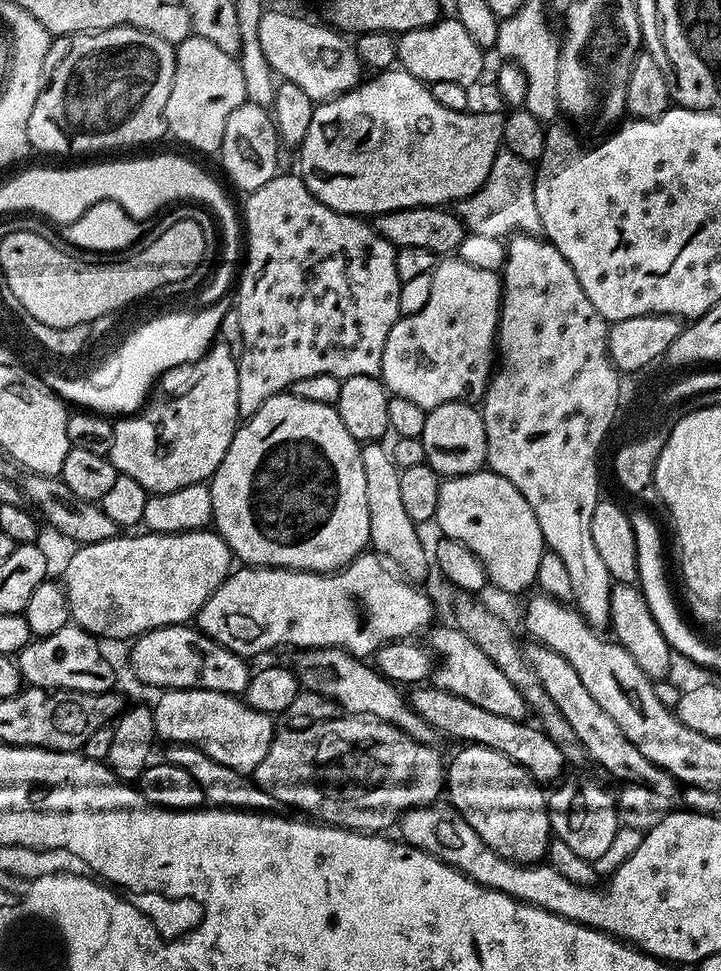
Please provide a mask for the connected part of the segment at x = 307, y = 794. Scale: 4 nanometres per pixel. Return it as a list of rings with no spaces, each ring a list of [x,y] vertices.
[[[343,714],[334,721],[322,721],[320,724],[314,724],[308,729],[287,729],[277,731],[272,738],[270,750],[266,750],[266,758],[262,758],[262,762],[258,762],[254,773],[254,779],[258,786],[262,786],[262,790],[266,790],[266,794],[270,794],[270,798],[274,798],[277,805],[288,808],[297,808],[297,813],[307,814],[309,817],[315,818],[317,821],[323,822],[334,828],[350,828],[354,832],[366,832],[369,834],[380,834],[397,823],[404,813],[412,808],[417,808],[423,804],[434,804],[441,799],[442,793],[446,788],[446,764],[435,751],[433,745],[423,744],[414,738],[410,738],[402,730],[398,730],[394,726],[390,726],[381,720],[374,720],[370,716],[354,716],[351,714]]]

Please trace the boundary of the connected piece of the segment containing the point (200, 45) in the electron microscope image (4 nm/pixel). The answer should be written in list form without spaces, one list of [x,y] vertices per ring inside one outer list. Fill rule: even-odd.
[[[195,34],[187,36],[175,45],[176,69],[170,86],[170,98],[166,98],[164,123],[176,140],[197,148],[200,152],[219,153],[222,134],[226,134],[226,118],[247,101],[246,81],[242,76],[239,59],[226,54],[209,38]]]

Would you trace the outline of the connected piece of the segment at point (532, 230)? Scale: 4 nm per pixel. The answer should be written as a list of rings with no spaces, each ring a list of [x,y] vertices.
[[[501,150],[490,166],[486,182],[474,194],[459,201],[458,215],[465,229],[474,234],[486,234],[489,238],[504,238],[509,234],[536,234],[541,231],[538,206],[534,203],[536,173],[529,161],[518,154]]]

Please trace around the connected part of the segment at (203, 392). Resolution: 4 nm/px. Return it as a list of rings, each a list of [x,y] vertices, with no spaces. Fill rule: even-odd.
[[[219,342],[213,343],[212,347],[195,363],[195,371],[197,368],[199,373],[196,376],[194,374],[184,388],[170,386],[160,395],[149,395],[139,411],[117,419],[112,425],[114,446],[110,446],[108,455],[117,473],[134,478],[134,482],[142,482],[142,486],[150,494],[173,492],[182,490],[186,486],[211,481],[222,458],[226,458],[226,450],[230,450],[230,442],[234,438],[238,421],[241,419],[238,410],[236,362],[237,357],[230,354],[230,346]]]

